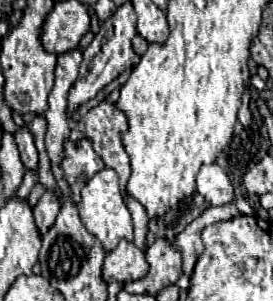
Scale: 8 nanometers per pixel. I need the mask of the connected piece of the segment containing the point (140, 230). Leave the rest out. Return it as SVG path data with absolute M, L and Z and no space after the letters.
M126 197L126 205L128 205L128 209L130 209L130 213L132 213L132 219L134 219L133 243L138 249L142 249L142 247L144 247L144 239L146 239L146 231L148 231L148 221L150 221L150 217L146 215L144 207L142 207L140 203L136 203L134 199Z

